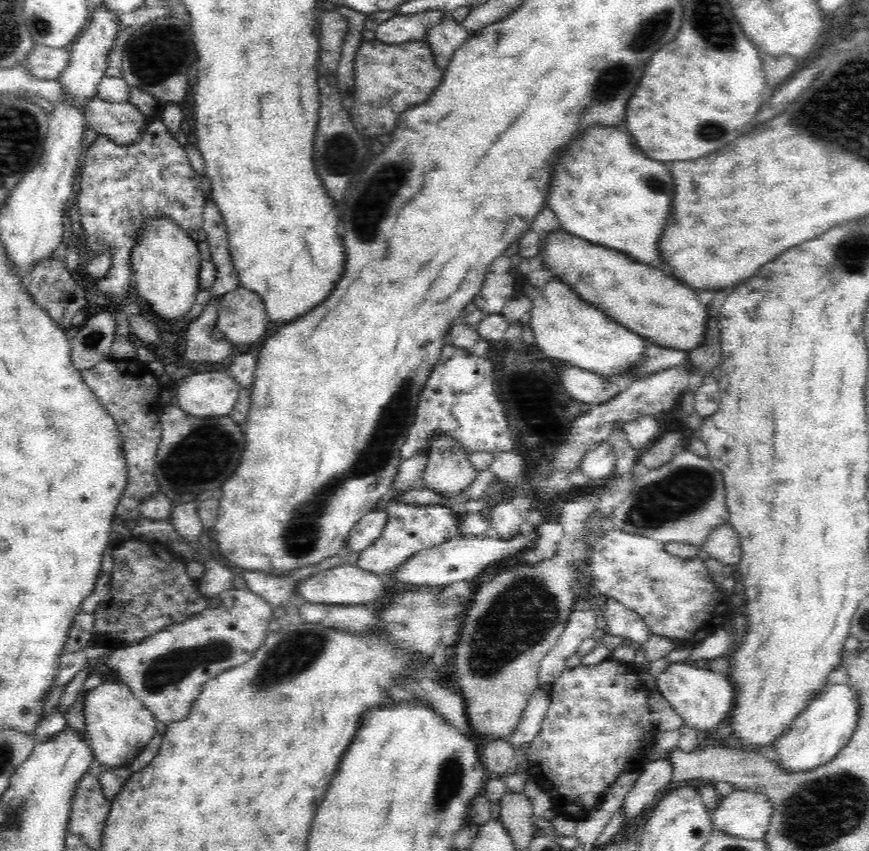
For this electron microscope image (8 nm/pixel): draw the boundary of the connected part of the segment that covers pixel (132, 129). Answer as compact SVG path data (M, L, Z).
M92 96L84 104L84 118L96 135L102 134L116 145L131 146L142 139L147 116L130 101L108 102Z

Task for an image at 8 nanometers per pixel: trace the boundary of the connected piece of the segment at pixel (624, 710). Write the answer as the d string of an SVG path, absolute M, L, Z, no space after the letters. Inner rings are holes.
M607 658L598 664L584 665L580 663L574 668L566 667L561 676L554 681L552 688L549 690L549 697L550 704L542 721L542 726L527 750L528 772L535 776L538 784L551 796L553 806L558 812L567 817L584 817L598 808L604 792L616 782L616 778L622 772L634 772L642 768L644 756L655 744L654 736L657 732L654 729L653 714L650 712L649 704L647 703L647 689L641 684L638 675L631 665Z

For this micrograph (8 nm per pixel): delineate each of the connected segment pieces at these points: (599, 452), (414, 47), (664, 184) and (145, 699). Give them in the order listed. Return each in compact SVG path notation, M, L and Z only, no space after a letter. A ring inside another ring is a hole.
M607 440L588 450L579 468L590 480L608 479L614 470L616 459Z
M377 39L363 41L356 50L354 60L354 84L350 98L354 105L349 111L354 128L360 136L380 136L388 134L396 126L396 116L408 110L414 104L423 103L441 83L444 70L436 67L432 48L427 41L402 42L402 44L385 44ZM380 96L392 96L390 106L374 106Z
M594 126L586 130L582 138L572 140L560 154L550 186L546 206L554 211L566 232L595 245L625 253L639 263L650 265L660 262L658 236L671 215L674 180L662 162L654 162L644 156L628 134L616 130L614 126Z
M232 587L212 597L211 605L194 618L172 624L138 644L113 648L99 658L153 712L157 722L168 725L185 719L206 682L252 658L270 633L272 605L258 594Z

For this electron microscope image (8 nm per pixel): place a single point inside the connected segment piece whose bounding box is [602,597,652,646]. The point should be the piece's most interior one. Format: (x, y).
(624, 622)

